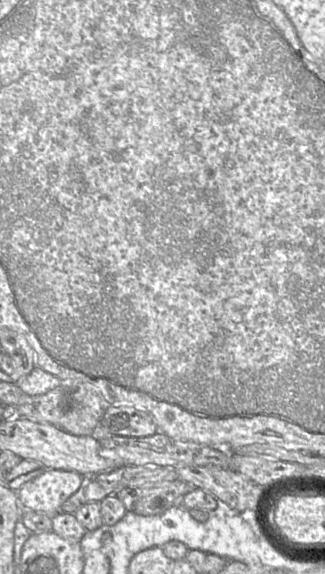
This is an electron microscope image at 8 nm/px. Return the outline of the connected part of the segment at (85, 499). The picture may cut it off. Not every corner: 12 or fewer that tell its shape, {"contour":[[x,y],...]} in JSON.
{"contour":[[121,466],[82,475],[61,506],[74,514],[129,487],[178,479],[174,467]]}

